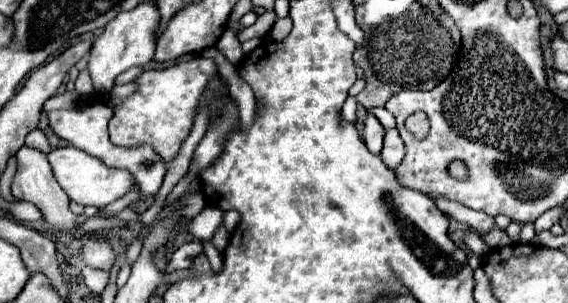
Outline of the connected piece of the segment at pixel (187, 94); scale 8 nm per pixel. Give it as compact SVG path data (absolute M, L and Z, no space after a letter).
M194 57L164 71L142 73L136 79L140 85L138 91L114 109L114 117L110 121L112 143L120 147L150 145L166 163L172 161L180 153L180 147L192 129L194 115L206 85L218 75L216 61L206 57Z

